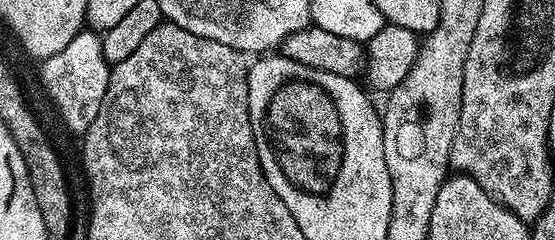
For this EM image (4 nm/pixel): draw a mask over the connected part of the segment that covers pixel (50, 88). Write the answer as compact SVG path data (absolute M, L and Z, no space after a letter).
M83 29L77 33L75 39L63 47L55 55L42 60L41 83L48 97L55 103L57 111L64 125L77 135L83 135L89 129L91 123L95 121L95 116L102 107L103 97L107 91L107 83L110 81L110 62L108 62L102 51L102 38L92 30Z

